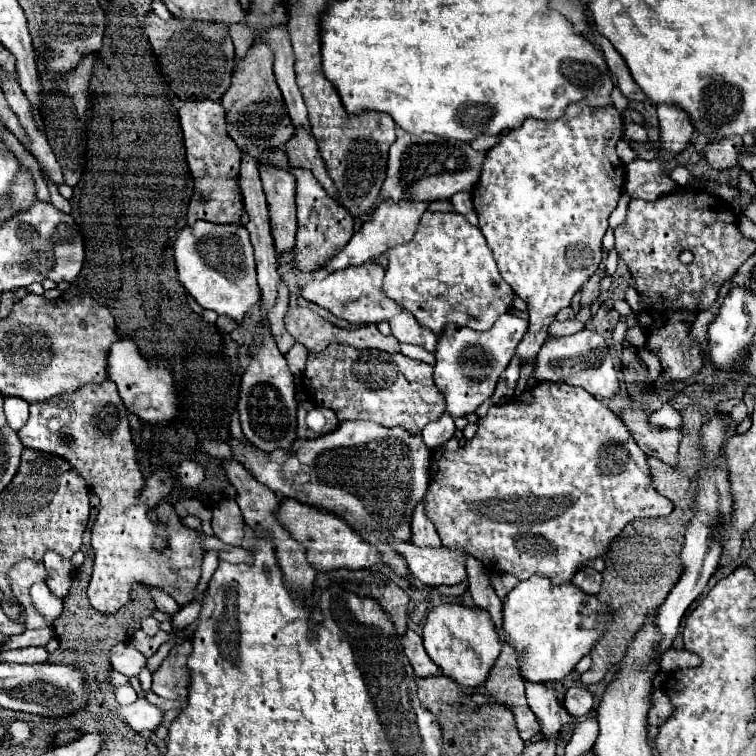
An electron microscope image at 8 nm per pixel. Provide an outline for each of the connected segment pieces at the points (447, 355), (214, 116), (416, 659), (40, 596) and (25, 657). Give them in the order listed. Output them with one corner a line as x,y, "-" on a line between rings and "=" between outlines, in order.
502,314
492,330
478,332
472,328
462,328
456,324
448,324
444,332
438,336
436,344
436,364
434,364
434,382
446,398
446,412
452,418
466,416
474,412
484,400
494,394
496,382
500,374
506,370
514,356
514,348
520,342
518,336
528,330
526,320
520,320
512,314
=
186,100
180,106
178,116
184,132
186,162
194,178
194,196
188,206
188,226
200,218
214,224
240,224
244,212
238,182
242,152
226,134
222,104
214,100
=
406,632
404,634
404,654
408,656
416,676
424,678
424,676
440,676
440,668
430,660
430,656
426,654
424,646
422,646
422,638
416,632
=
46,582
42,584
34,584
30,588
30,594
32,594
32,600
34,600
34,606
46,614
46,618
58,618
60,612
62,612
62,598
54,596
50,592
50,588
46,586
=
24,648
24,650
10,650
10,652
2,652
2,658
4,658
4,662
6,663
44,663
48,660
48,650
46,650
46,648

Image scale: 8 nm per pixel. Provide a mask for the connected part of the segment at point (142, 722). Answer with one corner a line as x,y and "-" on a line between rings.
138,698
134,704
122,706
118,712
136,732
142,732
142,730
154,732
162,724
162,718
164,718
164,712
152,706
146,698

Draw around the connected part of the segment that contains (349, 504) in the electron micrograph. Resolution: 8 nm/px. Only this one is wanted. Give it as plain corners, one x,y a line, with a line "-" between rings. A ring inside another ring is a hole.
228,420
213,438
228,443
236,460
246,466
258,482
266,484
280,496
302,496
308,504
328,508
376,546
384,564
398,578
406,580
410,576
406,560
402,560
386,540
390,536
394,536
394,540
410,540
410,516
414,512
414,504
418,504
428,490
430,450
420,432
418,436
410,436
406,428
386,428
374,422
340,422
338,428
326,436
312,440
298,438
288,452
274,450
272,454
266,454
246,439
234,438

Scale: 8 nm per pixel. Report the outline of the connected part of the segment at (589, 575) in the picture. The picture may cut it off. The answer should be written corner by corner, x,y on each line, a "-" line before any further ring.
580,568
574,578
572,584
576,584
578,588
582,588
588,594
598,594
600,592
600,584
602,584
602,574
596,572
594,568

